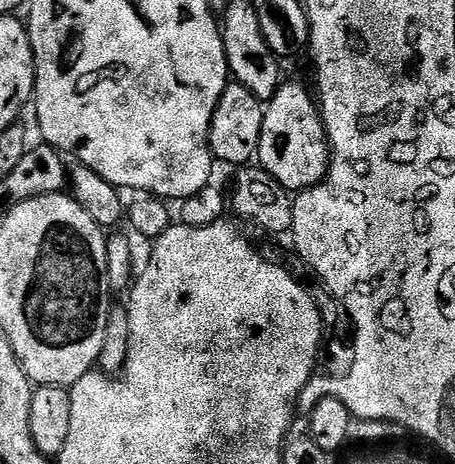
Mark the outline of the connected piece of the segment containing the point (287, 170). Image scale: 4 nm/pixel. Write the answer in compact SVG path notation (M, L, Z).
M282 82L268 100L257 150L259 167L290 193L300 193L325 180L329 173L329 139L314 96L297 83Z

